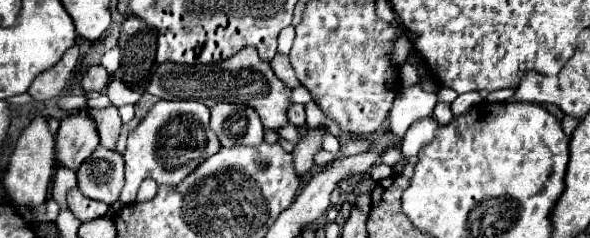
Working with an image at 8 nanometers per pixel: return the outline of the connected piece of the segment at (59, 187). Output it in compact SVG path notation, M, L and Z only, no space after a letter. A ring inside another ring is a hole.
M59 166L57 174L55 174L55 180L53 180L53 198L63 206L67 190L71 190L75 186L77 186L75 172L69 170L69 168L65 168L65 166Z

